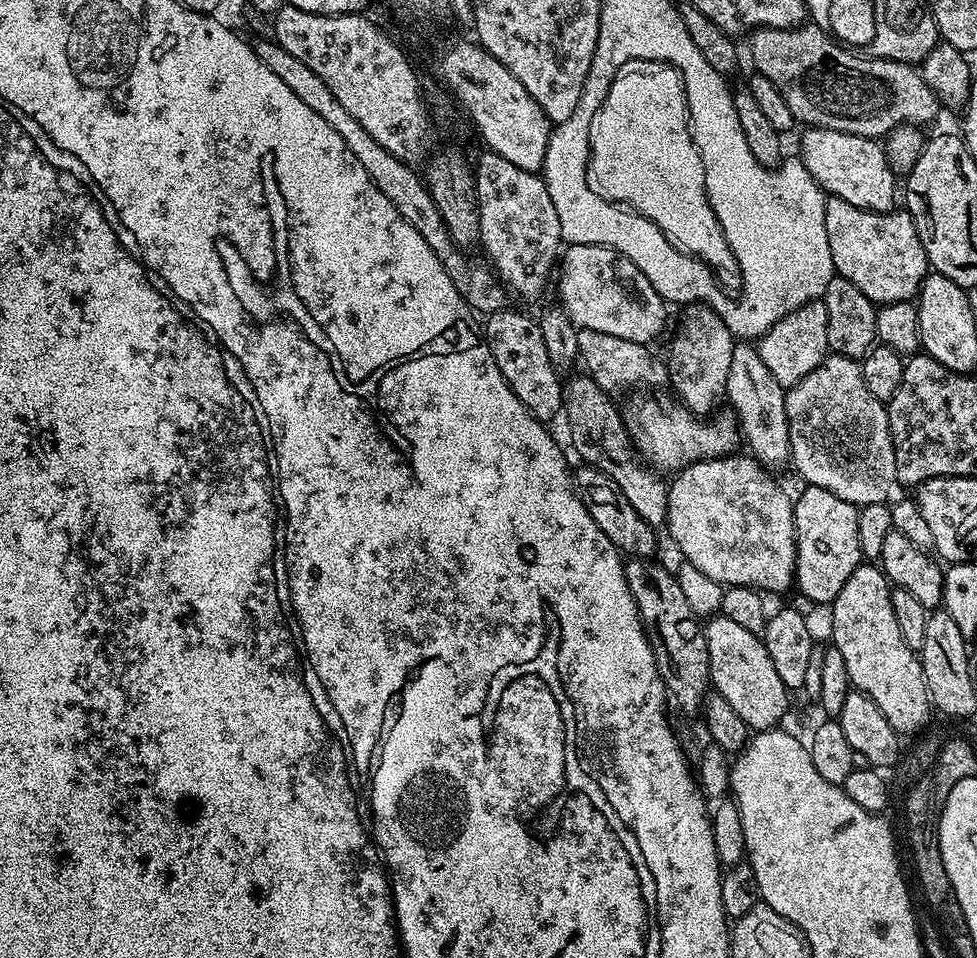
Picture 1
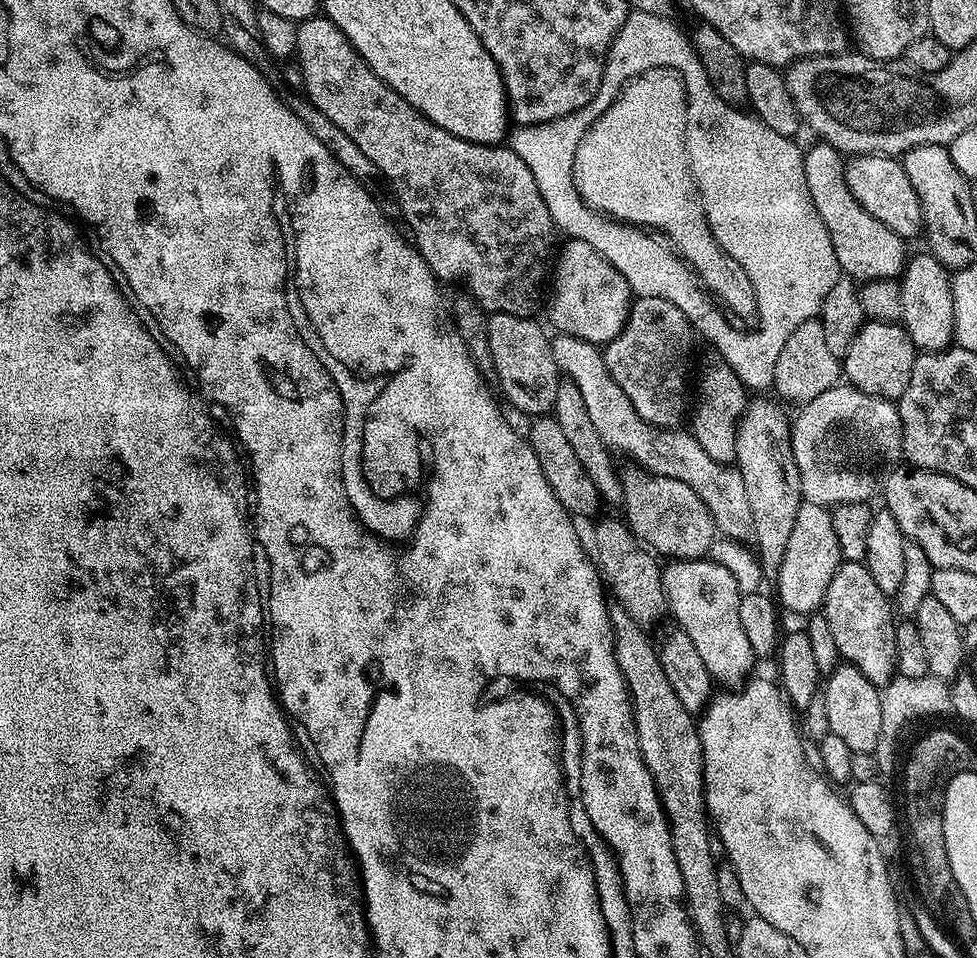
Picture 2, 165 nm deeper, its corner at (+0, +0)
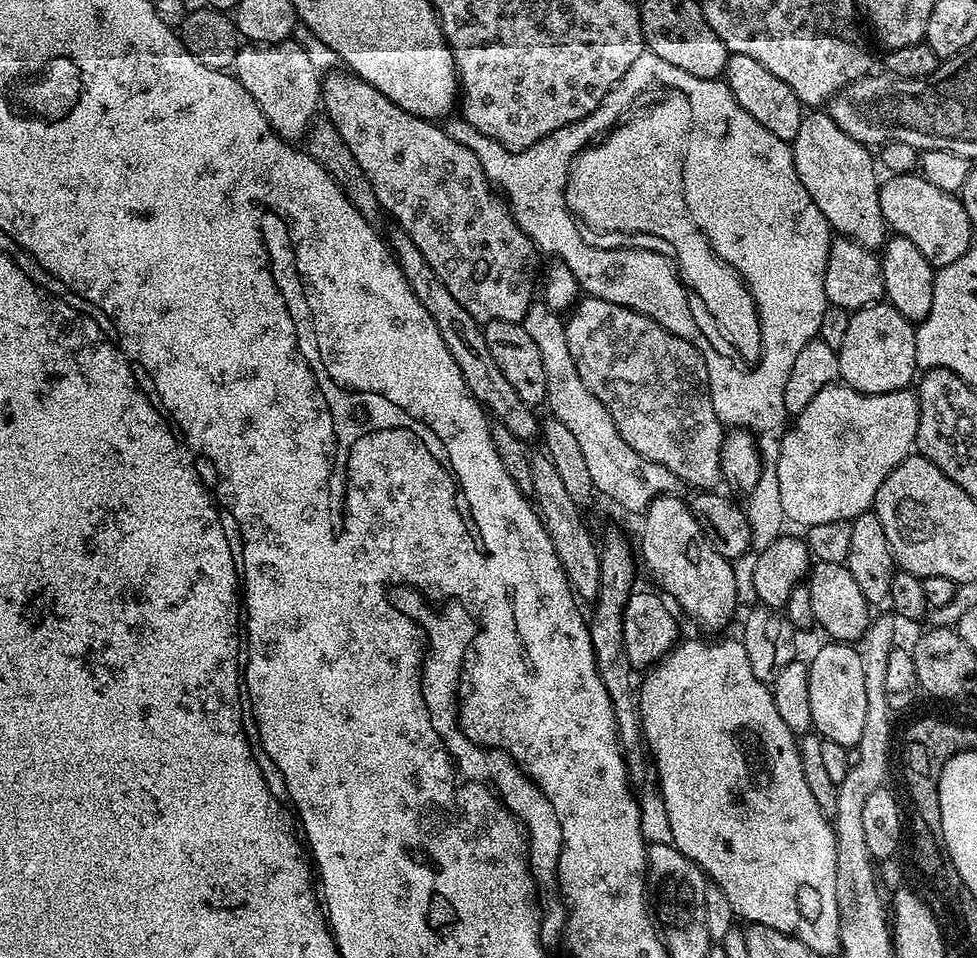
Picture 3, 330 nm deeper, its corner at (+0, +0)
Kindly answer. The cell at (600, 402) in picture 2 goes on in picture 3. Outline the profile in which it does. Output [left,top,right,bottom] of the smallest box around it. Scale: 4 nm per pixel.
[522,302,678,514]

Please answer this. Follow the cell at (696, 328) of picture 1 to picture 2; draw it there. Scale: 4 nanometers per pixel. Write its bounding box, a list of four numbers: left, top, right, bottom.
[690,360,747,465]

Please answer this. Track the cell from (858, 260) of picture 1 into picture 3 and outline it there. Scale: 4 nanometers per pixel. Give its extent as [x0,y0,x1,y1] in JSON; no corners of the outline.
[791,110,890,250]

